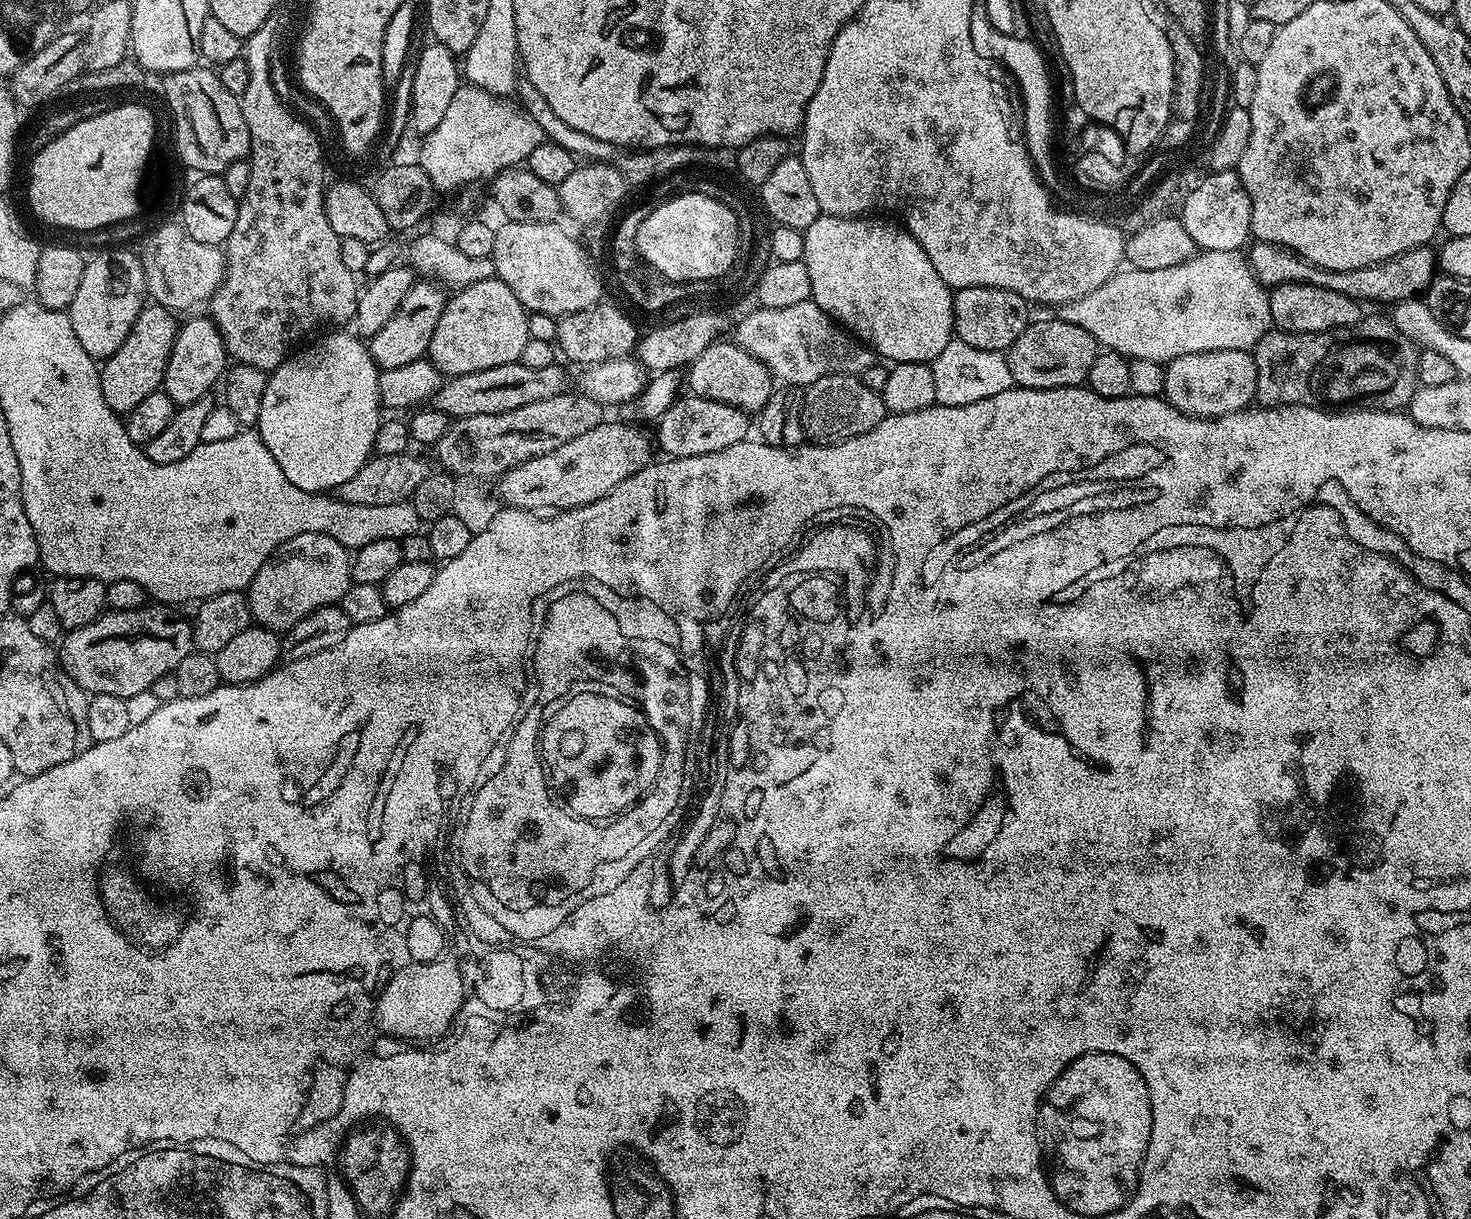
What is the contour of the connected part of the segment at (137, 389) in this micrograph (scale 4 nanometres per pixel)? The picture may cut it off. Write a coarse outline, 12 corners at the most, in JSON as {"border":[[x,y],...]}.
{"border":[[146,306],[103,361],[102,398],[116,413],[161,391],[177,327]]}

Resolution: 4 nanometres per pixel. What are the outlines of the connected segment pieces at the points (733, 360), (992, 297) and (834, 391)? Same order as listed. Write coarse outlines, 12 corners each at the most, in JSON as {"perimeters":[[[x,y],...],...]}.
{"perimeters":[[[719,340],[687,367],[687,389],[749,414],[765,405],[771,372]],[[994,286],[952,293],[955,339],[1007,353],[1029,301]],[[834,374],[803,389],[800,417],[813,445],[878,426],[881,393]]]}

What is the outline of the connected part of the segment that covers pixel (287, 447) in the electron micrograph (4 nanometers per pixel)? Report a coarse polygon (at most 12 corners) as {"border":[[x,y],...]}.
{"border":[[351,331],[273,368],[255,427],[298,490],[373,455],[380,377]]}

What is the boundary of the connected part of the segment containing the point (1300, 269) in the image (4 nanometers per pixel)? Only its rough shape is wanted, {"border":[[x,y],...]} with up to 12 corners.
{"border":[[1253,243],[1252,273],[1269,290],[1309,284],[1395,306],[1427,293],[1437,253],[1412,248],[1331,272],[1278,244]]}

